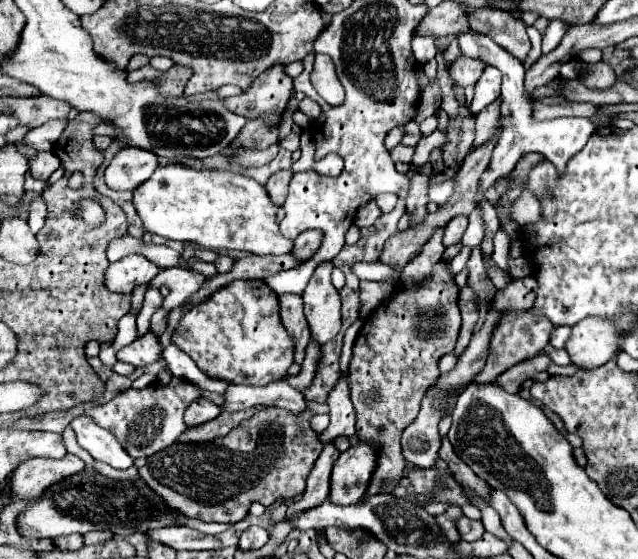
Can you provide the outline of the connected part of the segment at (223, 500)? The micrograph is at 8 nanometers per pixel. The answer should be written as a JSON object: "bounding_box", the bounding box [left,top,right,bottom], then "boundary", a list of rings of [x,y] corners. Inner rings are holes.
{"bounding_box":[138,407,322,523],"boundary":[[[268,407],[226,437],[206,443],[174,443],[162,449],[138,473],[142,471],[142,481],[184,515],[200,521],[238,523],[252,501],[272,505],[278,497],[292,499],[304,493],[306,479],[322,451],[320,435],[310,427],[312,417],[310,409],[294,413]]]}

